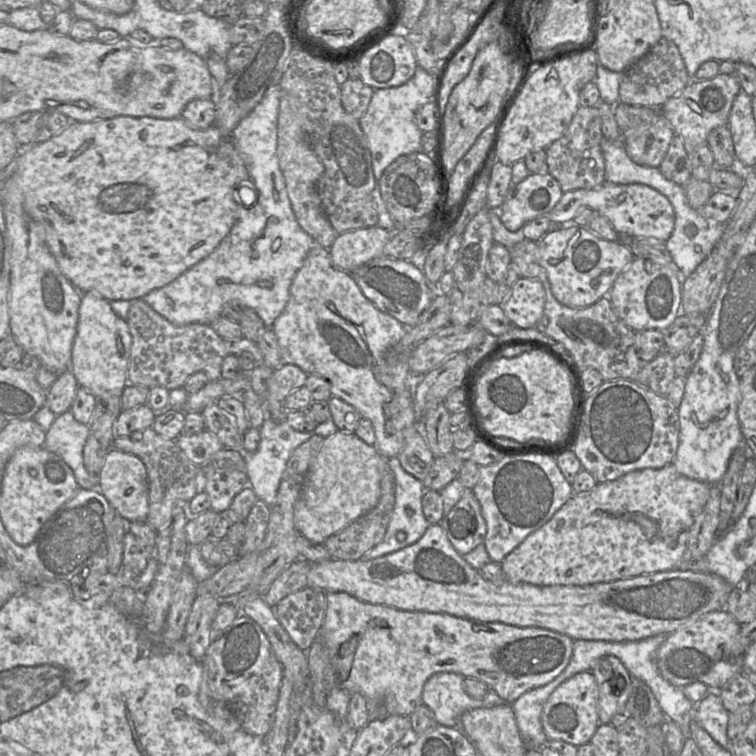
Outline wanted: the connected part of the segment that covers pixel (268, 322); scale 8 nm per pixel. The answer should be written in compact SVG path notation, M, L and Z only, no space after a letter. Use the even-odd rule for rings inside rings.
M279 85L269 88L262 100L246 115L231 133L231 140L243 158L257 194L257 204L247 209L240 205L239 218L229 234L205 259L189 268L168 285L152 290L143 299L157 313L176 326L200 323L211 325L222 316L227 303L237 303L251 308L262 319L266 328L272 328L275 320L284 311L290 287L297 272L302 268L308 253L315 247L315 240L298 224L287 193L286 183L277 155L278 113L281 98Z

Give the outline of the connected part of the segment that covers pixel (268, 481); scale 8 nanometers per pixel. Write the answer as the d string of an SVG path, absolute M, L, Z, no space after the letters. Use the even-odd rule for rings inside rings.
M269 416L265 417L264 422L259 428L259 430L260 430L260 441L259 441L259 445L257 449L254 452L250 452L244 448L231 448L231 449L239 450L239 452L241 453L246 463L245 472L248 477L248 484L255 492L257 498L263 500L268 506L270 506L270 508L275 503L278 488L281 482L281 478L286 469L287 462L292 452L298 446L306 442L308 439L310 439L314 435L322 436L325 438L338 431L337 426L335 425L332 418L328 419L327 421L323 423L318 424L317 427L310 432L300 432L300 431L294 430L291 426L288 425L286 421L277 423L274 420L272 420Z

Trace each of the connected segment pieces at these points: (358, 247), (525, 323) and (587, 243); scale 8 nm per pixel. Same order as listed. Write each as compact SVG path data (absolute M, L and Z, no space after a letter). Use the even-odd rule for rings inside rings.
M376 225L339 234L329 253L333 265L351 272L368 261L384 256L384 248L391 232Z
M520 277L509 298L501 305L513 325L527 329L535 327L544 314L546 293L539 280Z
M588 226L548 231L539 241L540 264L545 269L550 288L555 299L570 308L586 308L593 305L608 293L619 274L635 258L633 253L620 242L607 241L591 231Z

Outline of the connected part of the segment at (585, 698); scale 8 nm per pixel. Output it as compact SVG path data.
M583 671L561 683L543 706L541 723L548 740L563 740L578 747L590 742L597 727L598 687L591 671Z

